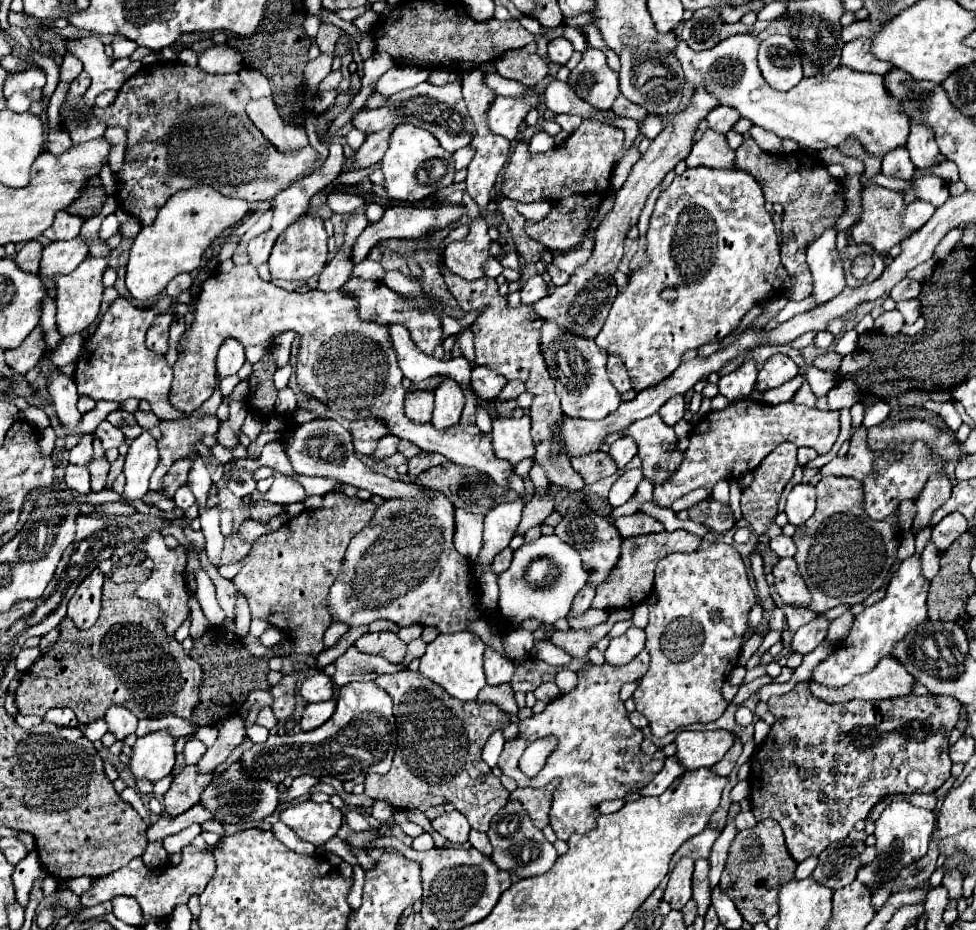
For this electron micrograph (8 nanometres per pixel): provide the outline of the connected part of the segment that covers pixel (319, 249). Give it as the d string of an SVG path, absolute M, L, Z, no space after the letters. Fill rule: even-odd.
M302 215L292 223L284 233L280 233L280 239L276 239L272 255L268 259L270 271L274 279L284 279L284 281L306 281L312 275L320 273L324 265L328 263L328 247L326 247L328 235L324 229L324 221L316 215Z

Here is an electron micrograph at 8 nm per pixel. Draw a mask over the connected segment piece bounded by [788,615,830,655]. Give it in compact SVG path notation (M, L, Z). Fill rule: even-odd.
M816 617L812 619L810 623L806 623L804 627L800 627L790 643L790 651L792 653L810 653L814 647L818 647L824 639L826 639L826 633L828 633L828 625L830 625L830 619L826 617Z

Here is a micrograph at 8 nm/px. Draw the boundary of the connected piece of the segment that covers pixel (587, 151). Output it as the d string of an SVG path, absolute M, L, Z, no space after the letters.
M584 119L582 125L562 145L556 145L552 151L546 153L530 155L528 143L518 143L504 171L502 195L520 203L548 199L554 205L552 213L544 221L528 221L526 233L550 251L574 249L588 231L586 215L602 203L602 197L610 187L614 161L616 155L622 151L622 145L622 129L592 119Z

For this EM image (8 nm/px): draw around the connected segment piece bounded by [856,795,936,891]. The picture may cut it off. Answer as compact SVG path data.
M896 795L894 801L882 811L882 815L876 821L874 837L876 837L876 849L880 855L876 861L864 865L856 879L866 883L872 891L888 885L888 879L896 877L906 865L910 865L926 855L928 841L930 841L930 835L934 831L934 823L936 823L934 811L916 807L904 795Z

